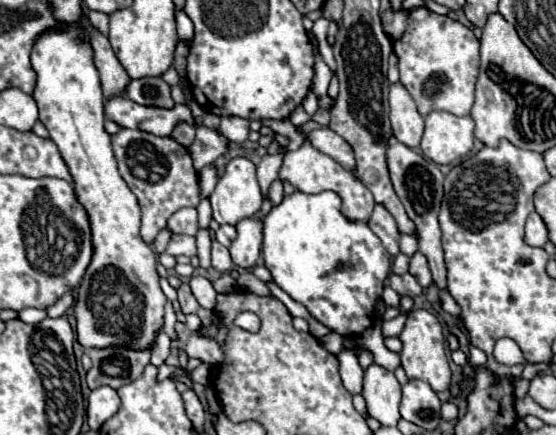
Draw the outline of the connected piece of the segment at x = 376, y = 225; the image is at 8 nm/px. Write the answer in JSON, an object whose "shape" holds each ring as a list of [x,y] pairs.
{"shape":[[[374,207],[372,211],[372,217],[368,221],[368,227],[380,237],[382,245],[386,247],[386,251],[390,255],[398,255],[398,227],[394,223],[394,217],[384,209],[384,207]]]}

